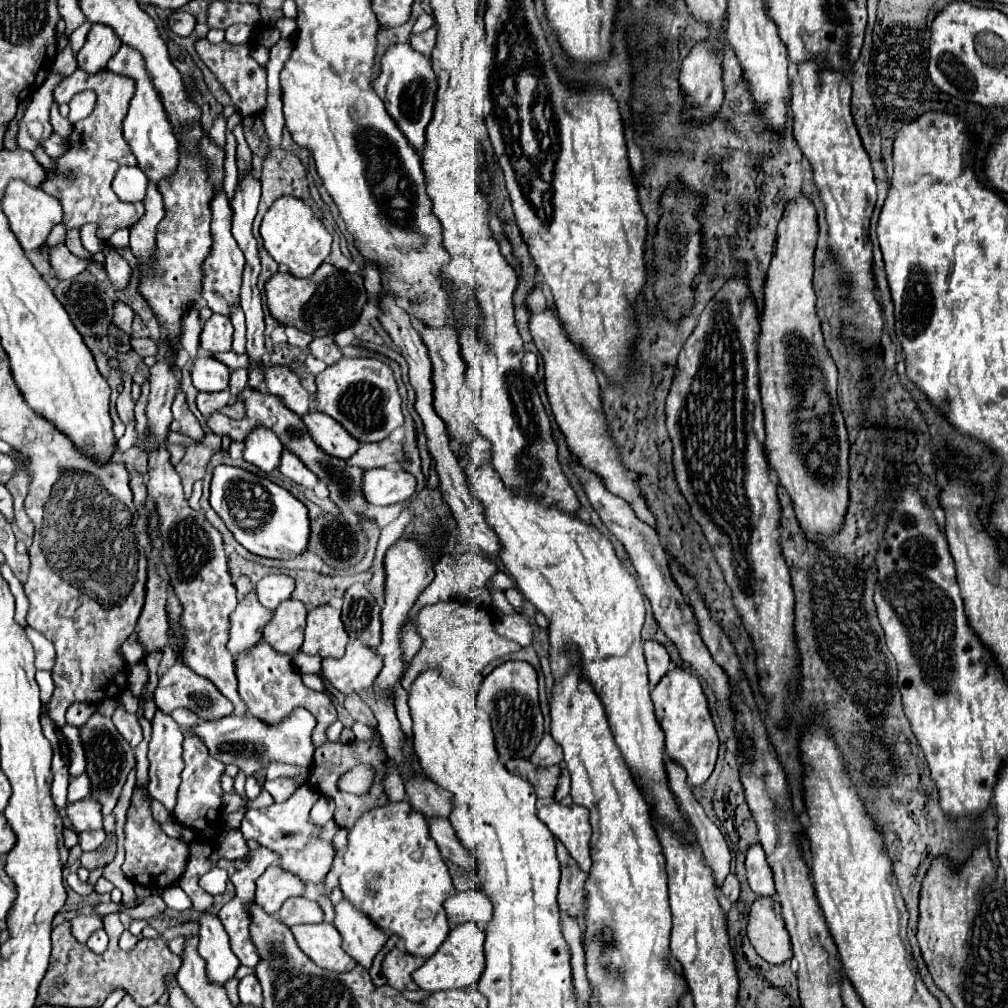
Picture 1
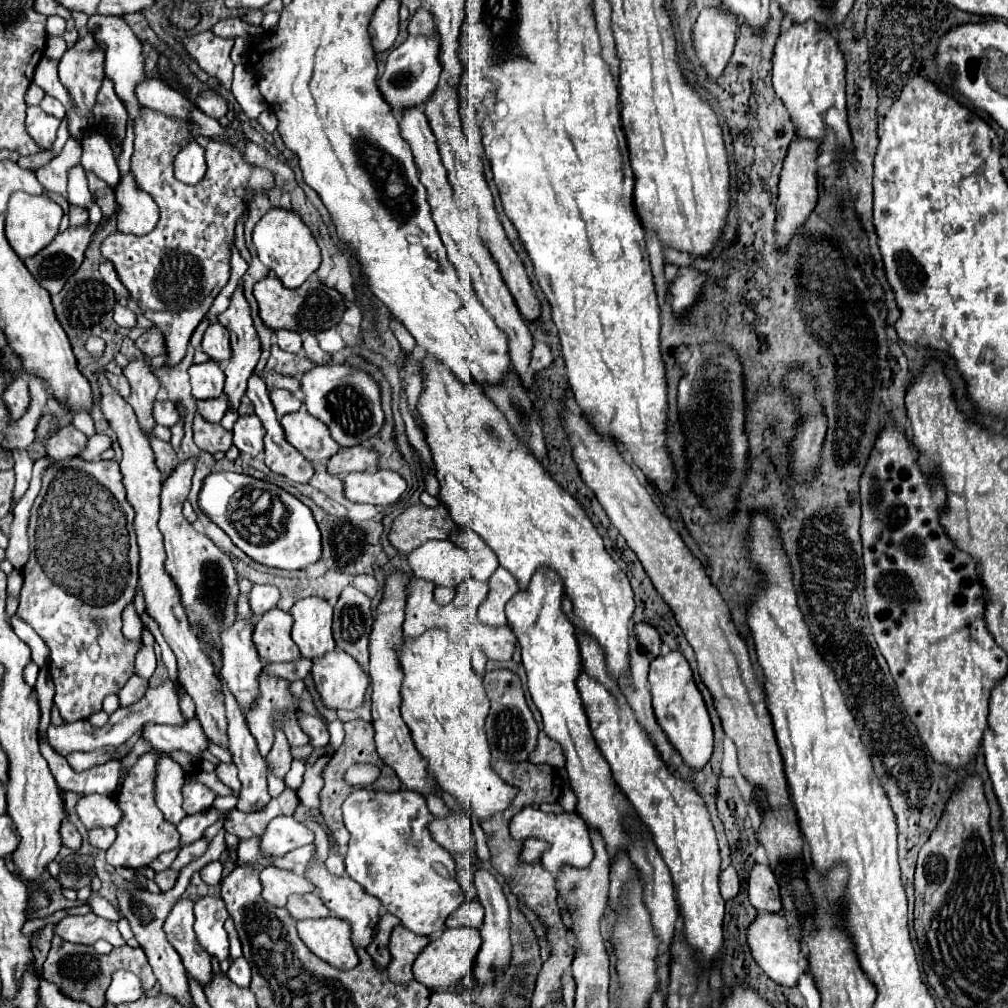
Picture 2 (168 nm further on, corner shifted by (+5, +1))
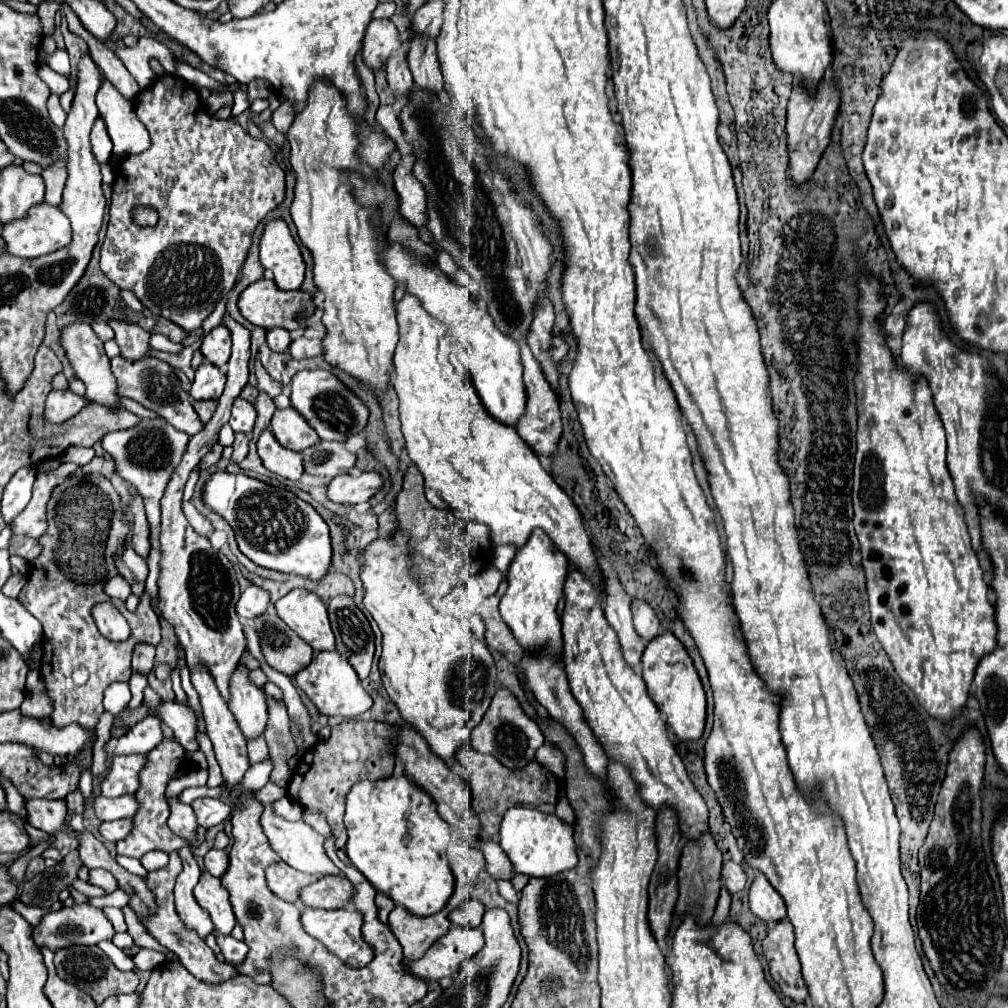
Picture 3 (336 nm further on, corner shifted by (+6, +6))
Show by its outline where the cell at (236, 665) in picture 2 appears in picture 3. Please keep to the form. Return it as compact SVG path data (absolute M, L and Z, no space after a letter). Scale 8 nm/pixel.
M238 662L230 678L230 710L238 720L240 730L246 738L262 736L268 720L268 704L262 688L250 682L250 670Z

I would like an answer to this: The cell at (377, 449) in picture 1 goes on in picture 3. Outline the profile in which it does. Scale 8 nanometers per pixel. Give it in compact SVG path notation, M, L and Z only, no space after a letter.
M320 442L314 448L302 452L306 474L334 478L348 474L356 466L356 454L352 454L344 442Z

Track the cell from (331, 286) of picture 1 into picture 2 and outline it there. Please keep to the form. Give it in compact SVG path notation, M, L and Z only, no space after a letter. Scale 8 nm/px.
M265 277L255 285L253 295L259 303L259 317L269 329L273 331L289 329L289 331L297 331L299 335L317 335L319 331L335 327L347 309L345 299L335 289L329 289L325 283L321 283L315 277L311 277L297 289L283 287L277 277L275 279Z

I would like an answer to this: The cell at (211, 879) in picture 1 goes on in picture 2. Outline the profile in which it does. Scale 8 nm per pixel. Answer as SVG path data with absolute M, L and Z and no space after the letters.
M211 861L211 863L207 863L207 865L201 869L201 879L203 879L207 885L219 885L219 883L221 883L221 871L223 871L221 861Z

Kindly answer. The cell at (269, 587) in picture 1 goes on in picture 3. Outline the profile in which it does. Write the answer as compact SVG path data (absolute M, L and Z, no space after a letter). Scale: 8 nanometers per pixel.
M252 584L252 586L248 586L248 588L242 592L242 596L240 596L238 604L236 604L236 612L238 612L242 618L252 620L252 618L256 618L256 616L260 616L260 614L266 612L268 602L270 602L270 594L268 594L264 588Z

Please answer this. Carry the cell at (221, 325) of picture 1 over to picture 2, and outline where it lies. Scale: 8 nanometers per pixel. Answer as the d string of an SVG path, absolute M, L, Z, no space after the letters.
M215 323L209 325L205 335L203 335L203 351L215 361L223 363L231 357L231 347L229 347L229 333L223 329L223 325Z

